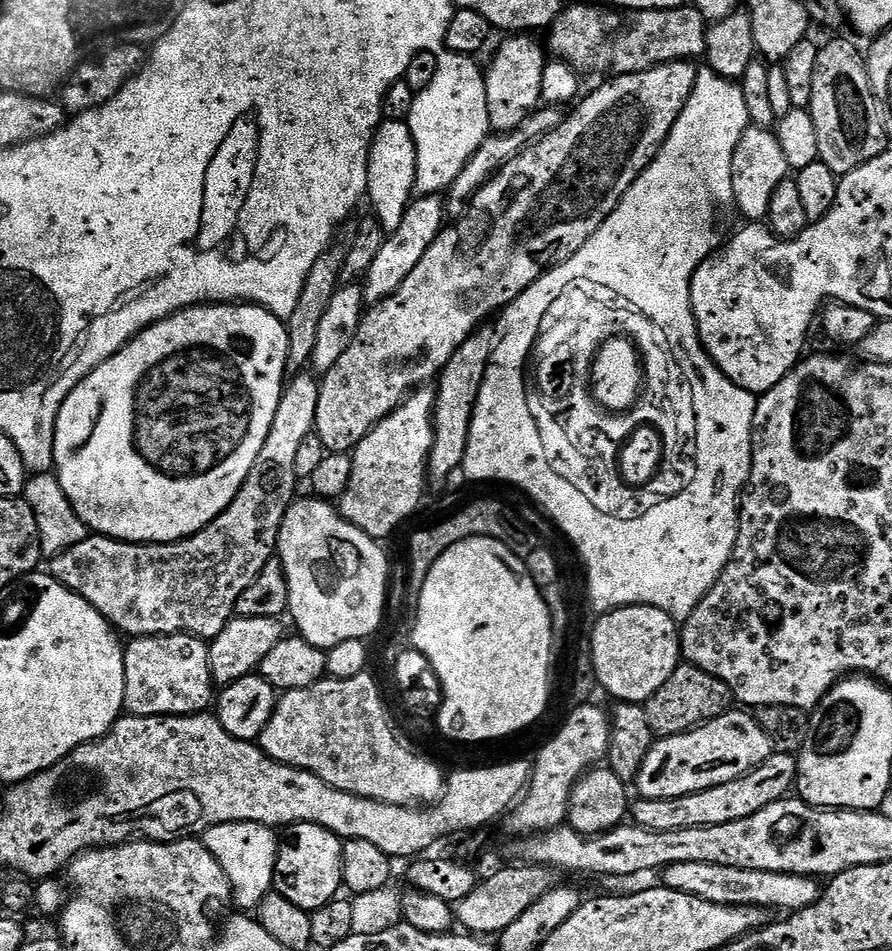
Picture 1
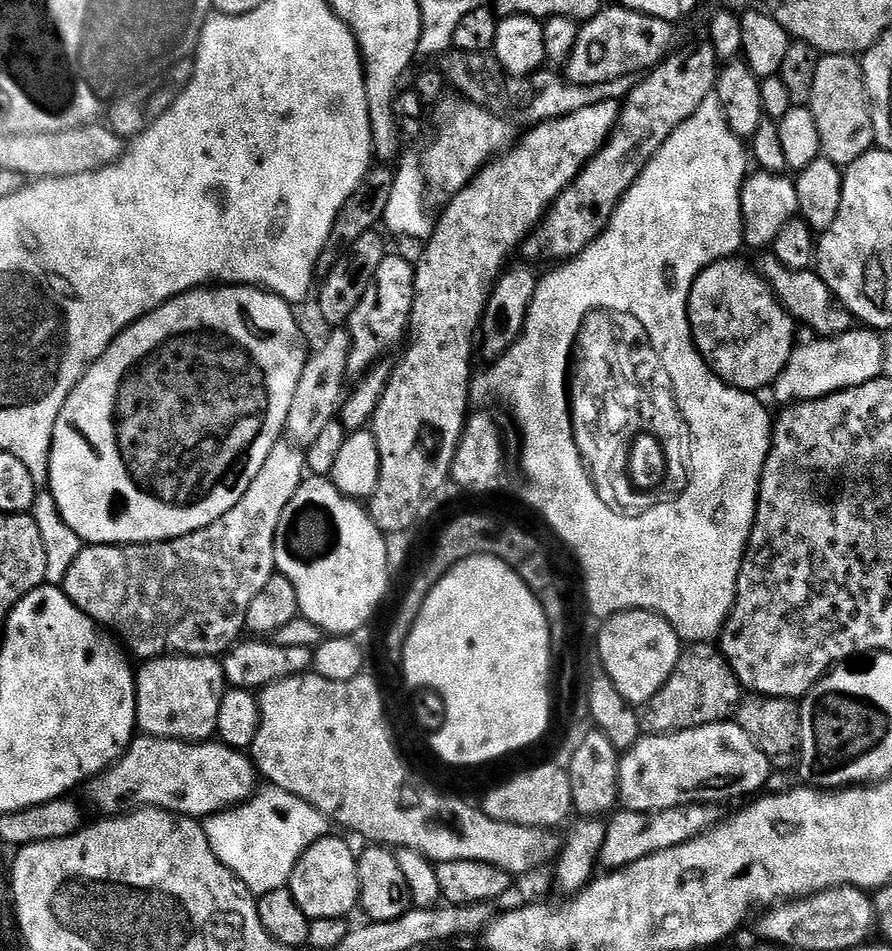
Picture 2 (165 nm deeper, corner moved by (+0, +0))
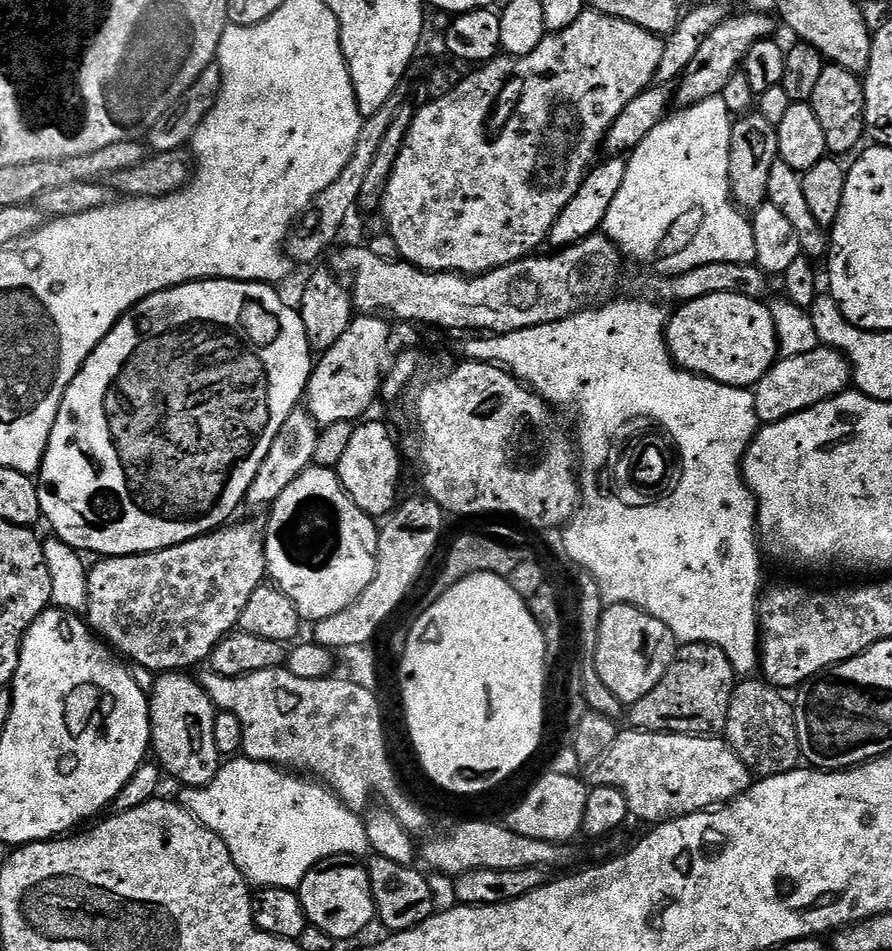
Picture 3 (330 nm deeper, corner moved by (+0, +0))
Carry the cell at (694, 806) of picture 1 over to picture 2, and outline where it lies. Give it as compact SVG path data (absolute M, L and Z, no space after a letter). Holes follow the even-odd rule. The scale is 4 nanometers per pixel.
M683 804L657 812L617 811L607 821L606 842L602 842L602 850L598 854L599 867L604 870L619 870L635 866L656 852L669 852L674 846L690 844L694 838L705 835L709 828L721 823L720 811L719 807L711 804Z

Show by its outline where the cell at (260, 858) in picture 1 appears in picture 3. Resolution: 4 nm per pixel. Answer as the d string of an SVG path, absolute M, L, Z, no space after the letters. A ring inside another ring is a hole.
M228 758L221 763L218 774L209 784L202 788L184 786L179 791L178 803L200 824L205 824L211 832L218 834L222 842L226 842L226 850L230 850L234 866L238 866L252 886L296 890L302 878L306 878L316 864L333 858L364 858L370 852L366 826L357 813L351 812L331 790L315 779L305 778L275 764L263 764L247 758Z

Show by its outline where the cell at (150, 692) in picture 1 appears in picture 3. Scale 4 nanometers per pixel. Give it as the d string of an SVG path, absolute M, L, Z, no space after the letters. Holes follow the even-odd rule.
M184 670L165 672L157 675L152 681L152 690L147 693L150 730L152 731L151 751L156 752L155 759L165 773L168 772L177 780L177 785L189 788L202 788L209 784L218 774L222 763L220 751L214 746L214 718L217 707L213 704L199 679Z

